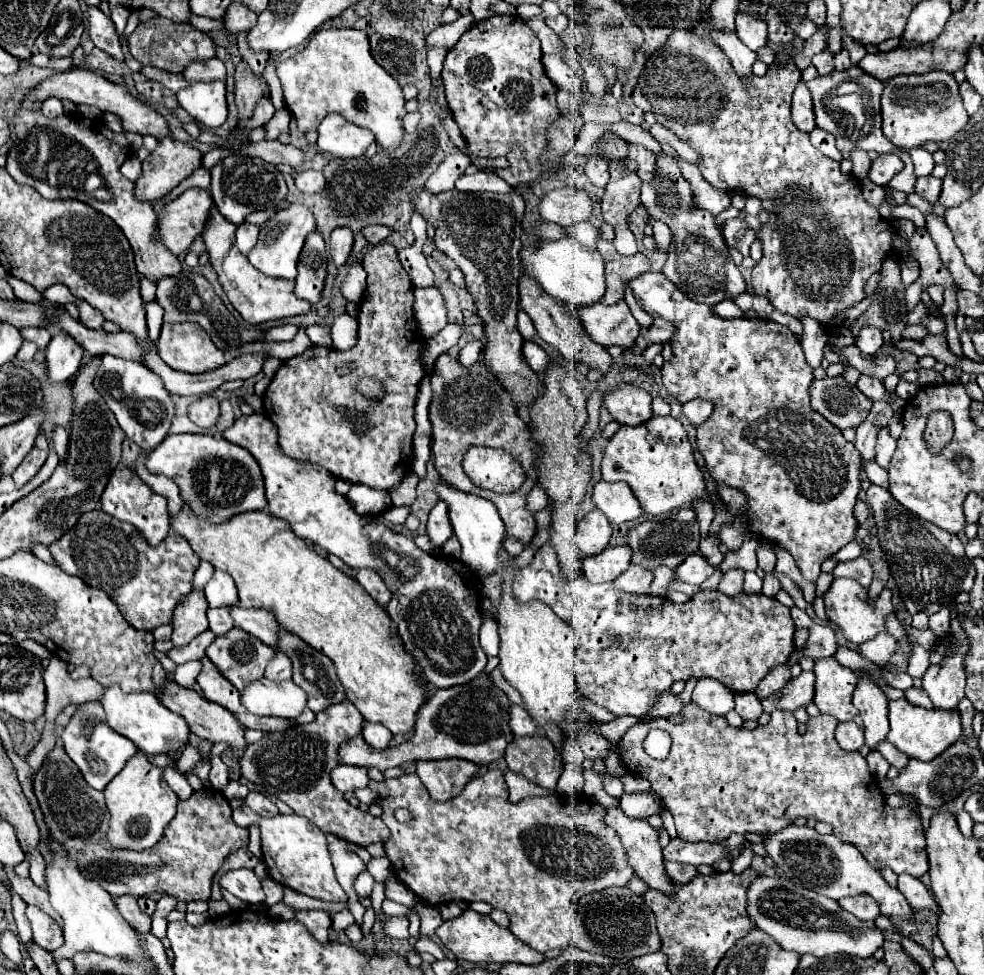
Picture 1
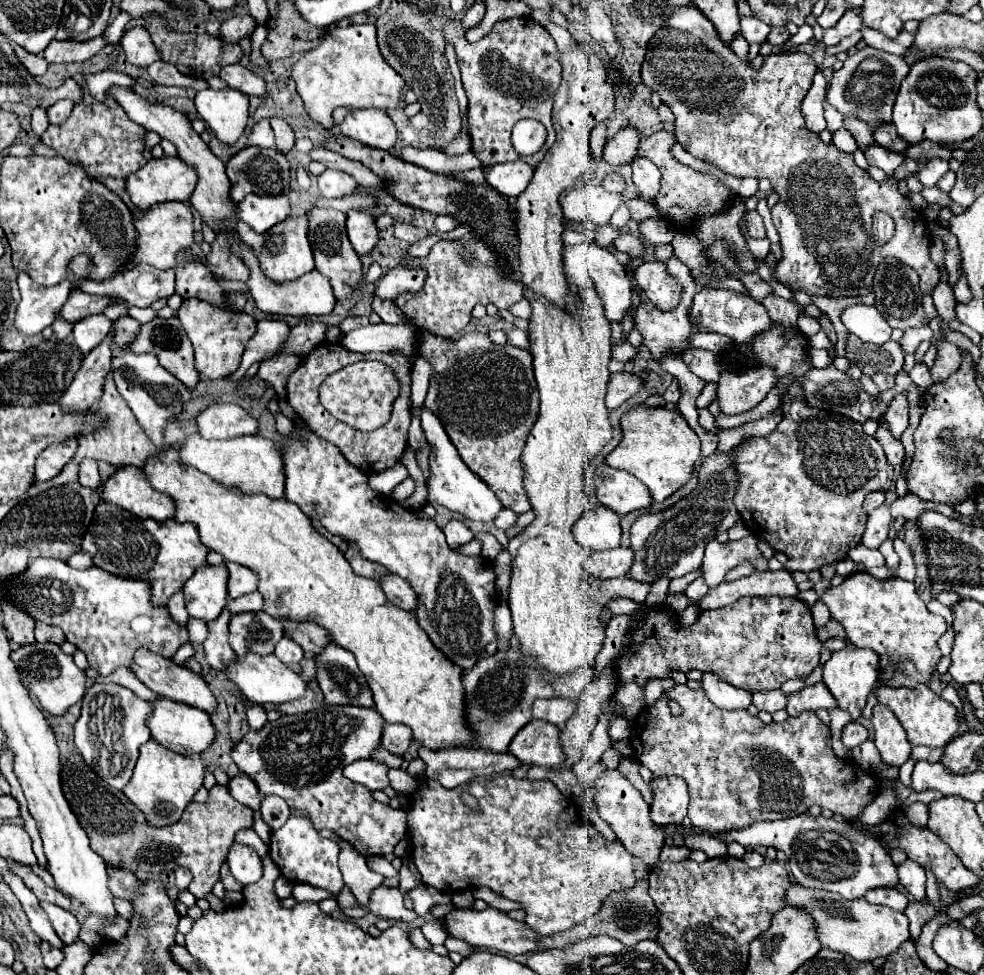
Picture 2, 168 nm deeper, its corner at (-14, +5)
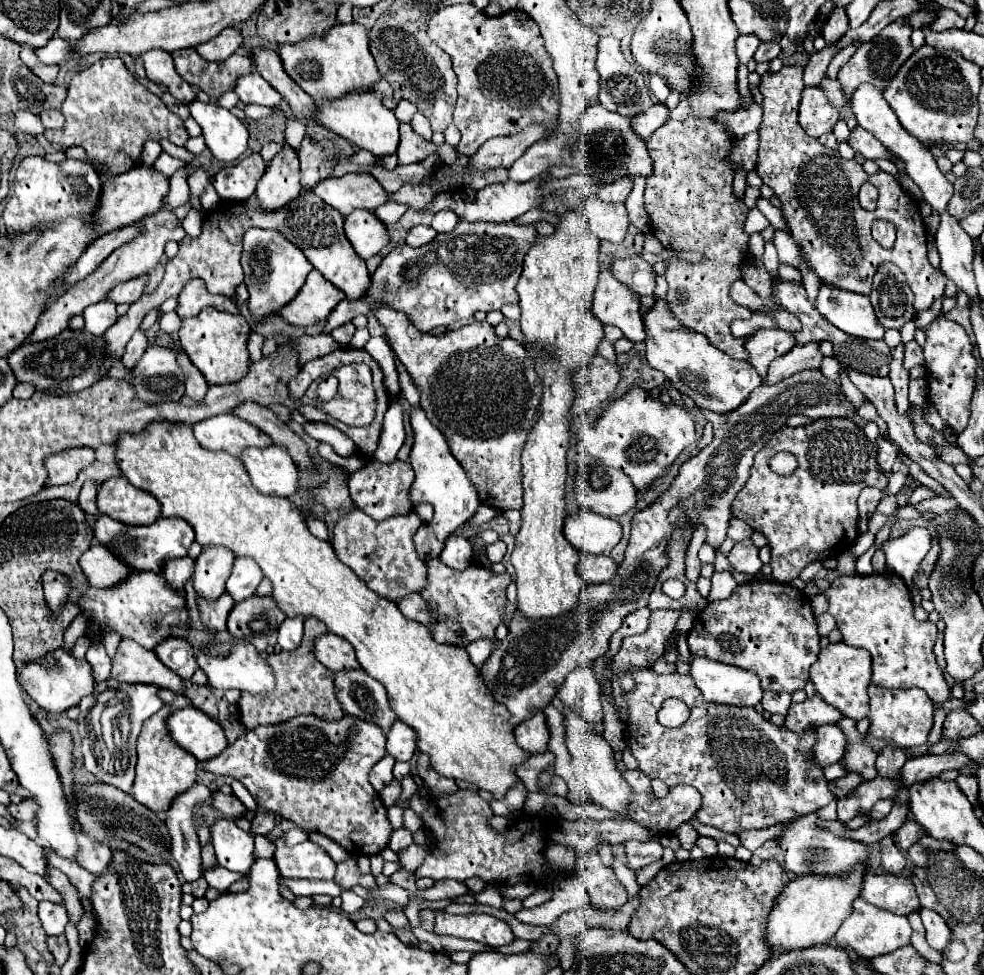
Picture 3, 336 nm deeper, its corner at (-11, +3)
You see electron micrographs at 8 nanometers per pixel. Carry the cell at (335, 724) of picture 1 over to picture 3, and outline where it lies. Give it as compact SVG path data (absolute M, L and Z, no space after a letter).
M301 715L287 723L265 725L247 731L221 755L209 759L203 769L213 775L229 775L241 781L259 807L281 813L281 817L291 819L305 831L319 831L327 835L351 855L377 855L387 847L393 831L387 819L387 807L381 803L381 797L369 783L369 771L381 757L385 757L385 743L387 737L375 723L367 723L349 715L337 723Z

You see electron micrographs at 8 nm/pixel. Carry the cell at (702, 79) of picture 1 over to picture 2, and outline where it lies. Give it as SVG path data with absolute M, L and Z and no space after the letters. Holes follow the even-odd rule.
M684 7L684 9L676 9L676 13L664 23L664 27L650 39L648 43L648 53L646 53L646 59L644 59L644 65L642 65L642 83L660 95L662 103L666 103L670 107L670 111L676 115L676 121L674 121L674 135L678 139L678 143L688 151L692 153L694 157L698 159L704 159L712 165L716 165L718 169L722 169L724 173L728 175L734 175L734 177L766 177L770 179L774 191L780 195L780 201L772 207L772 221L774 221L774 227L778 229L778 235L780 235L780 245L782 245L782 259L776 261L776 279L794 289L794 291L804 291L808 295L816 295L816 297L860 297L860 295L866 295L870 289L872 289L872 277L876 273L876 267L882 263L884 257L898 257L900 261L904 259L906 263L910 263L910 267L920 275L920 289L922 293L932 293L934 285L940 281L940 271L938 267L932 263L930 259L930 233L926 233L926 225L920 217L920 213L912 207L910 199L904 197L900 191L898 191L898 185L896 185L896 179L894 177L888 177L884 183L878 183L874 181L864 169L860 169L856 163L854 163L854 157L850 153L844 153L840 151L834 143L824 143L820 139L820 135L816 135L814 131L808 131L806 129L806 123L804 123L804 117L800 113L800 103L804 99L804 95L808 93L810 89L810 83L812 83L812 77L816 73L816 63L810 55L802 53L802 51L788 51L788 53L782 53L782 55L768 55L764 59L764 65L762 67L752 67L750 61L746 59L740 59L732 49L730 45L726 45L716 27L712 25L712 21L708 21L708 17L704 17L704 13L700 13L700 9L696 7ZM876 211L884 211L888 215L892 215L892 219L896 221L896 233L894 233L894 239L886 245L876 245L874 237L872 237L872 215Z

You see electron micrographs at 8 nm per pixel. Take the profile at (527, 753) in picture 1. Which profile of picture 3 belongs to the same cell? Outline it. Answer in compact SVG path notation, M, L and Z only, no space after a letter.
M533 711L533 715L525 723L517 725L515 739L517 739L517 745L529 751L531 755L545 751L547 741L549 741L549 729L545 725L543 711Z

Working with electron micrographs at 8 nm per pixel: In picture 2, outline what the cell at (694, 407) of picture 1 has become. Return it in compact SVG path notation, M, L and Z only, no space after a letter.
M772 369L722 373L718 381L718 405L724 415L738 415L756 407L774 387Z

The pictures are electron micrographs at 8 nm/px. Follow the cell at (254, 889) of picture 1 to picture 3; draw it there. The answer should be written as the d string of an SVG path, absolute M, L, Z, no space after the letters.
M219 817L211 825L211 839L217 863L229 871L249 873L253 865L253 835L239 829L229 817Z

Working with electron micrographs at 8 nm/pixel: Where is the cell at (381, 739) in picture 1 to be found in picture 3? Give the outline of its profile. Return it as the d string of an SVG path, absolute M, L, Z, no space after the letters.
M395 721L387 733L387 753L397 761L409 761L417 749L417 733L403 721Z

